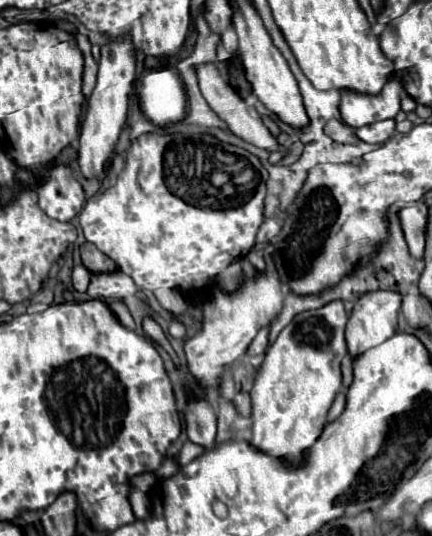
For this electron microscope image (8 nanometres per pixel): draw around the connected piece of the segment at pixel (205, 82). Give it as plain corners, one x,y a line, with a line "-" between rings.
198,63
198,65
194,67
194,71
196,71
198,85
200,85
200,91
202,91
204,99
206,99
206,103
210,105
210,109
212,109
222,121
228,123
228,127
230,127
230,131
232,131
234,135
242,137
244,141
248,141
248,143
252,143
252,145
256,145
256,147
268,149
268,151
278,151
278,149
282,149
282,147
276,143
276,139
270,135
270,131
264,127
262,117
256,113
256,109
250,107
250,105
246,105
246,101
238,95
238,91
222,77
220,69
216,67
216,63

